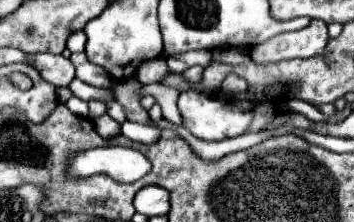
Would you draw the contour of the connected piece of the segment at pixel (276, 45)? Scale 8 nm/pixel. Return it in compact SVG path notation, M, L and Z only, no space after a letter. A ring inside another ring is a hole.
M312 19L308 27L292 33L280 33L266 43L250 49L250 59L256 63L278 63L284 59L320 57L330 41L328 27L320 19Z

